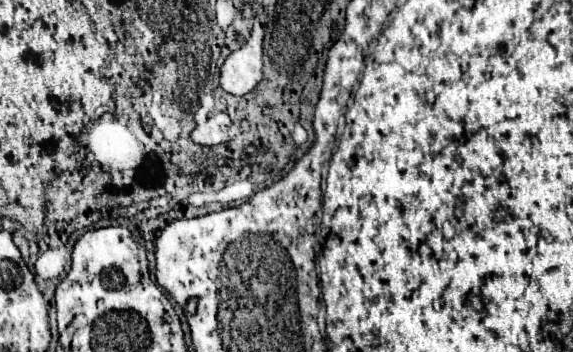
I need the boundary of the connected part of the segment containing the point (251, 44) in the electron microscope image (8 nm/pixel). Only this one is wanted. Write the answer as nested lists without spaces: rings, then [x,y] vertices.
[[[256,21],[248,43],[226,57],[220,69],[220,85],[224,91],[232,95],[246,95],[262,81],[264,25],[264,21]]]

